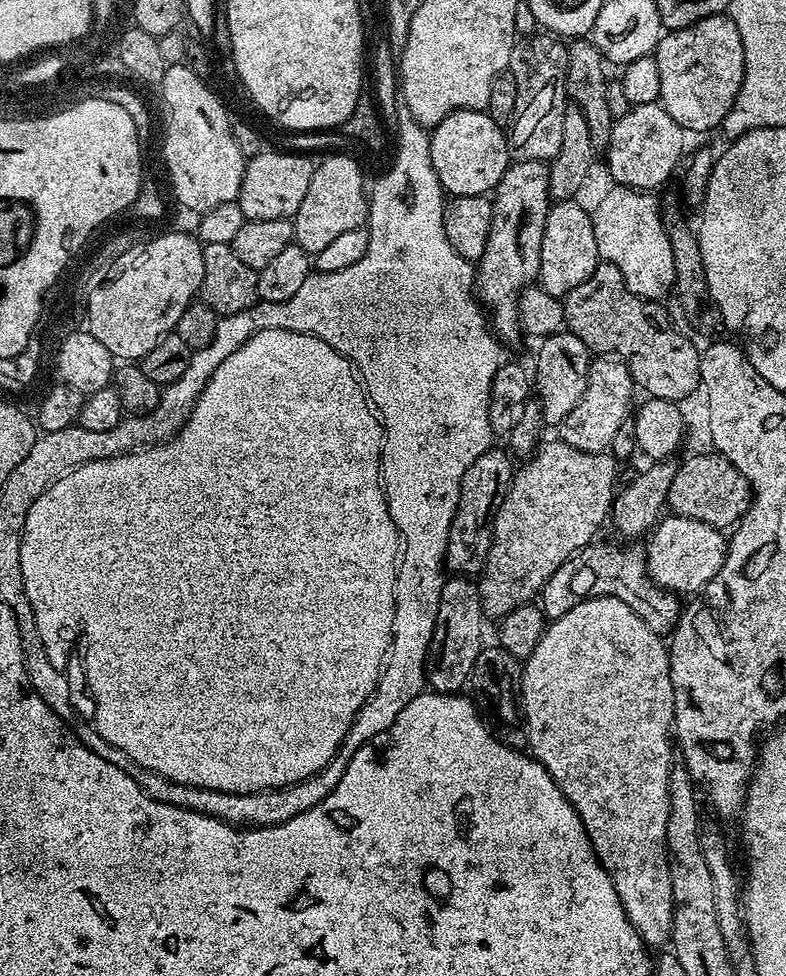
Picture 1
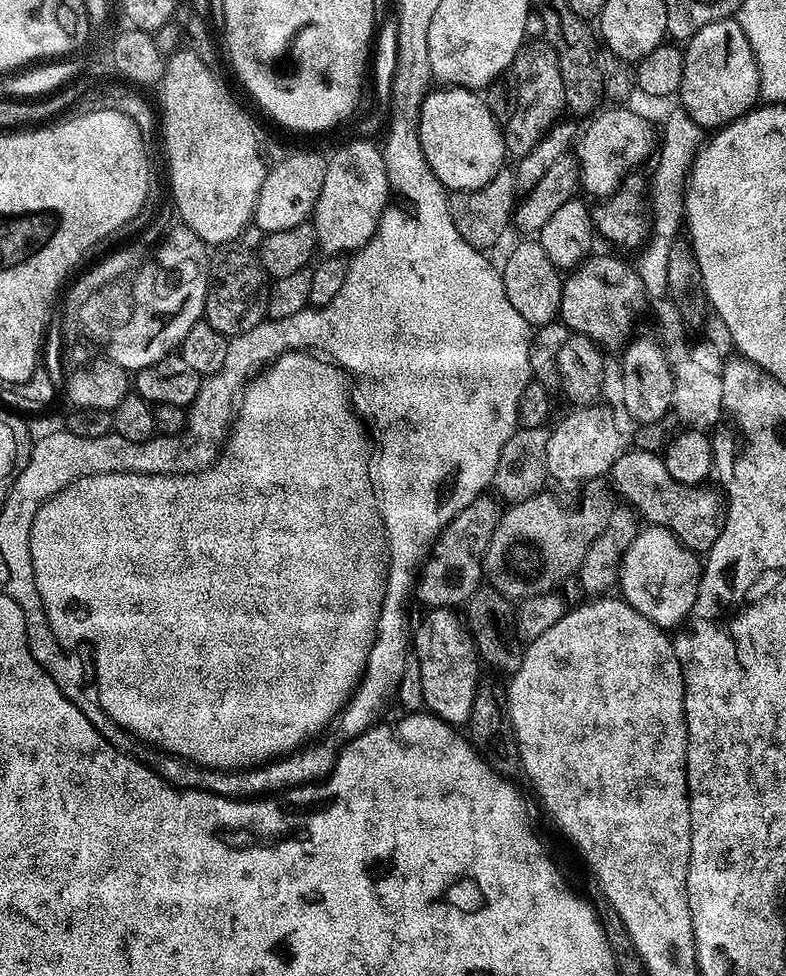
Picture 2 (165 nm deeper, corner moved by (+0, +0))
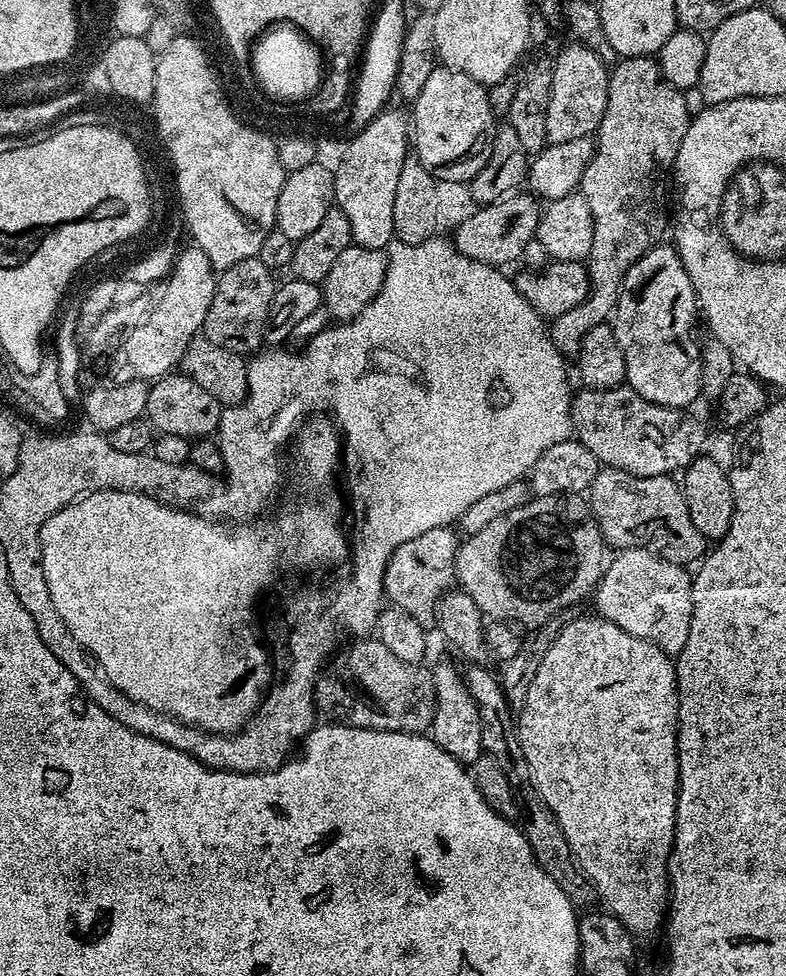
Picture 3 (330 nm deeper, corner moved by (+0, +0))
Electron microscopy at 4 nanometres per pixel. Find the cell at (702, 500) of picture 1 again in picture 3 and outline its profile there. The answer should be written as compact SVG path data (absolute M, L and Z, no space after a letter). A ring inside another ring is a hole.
M601 467L586 499L609 549L647 548L666 562L692 566L705 555L706 541L690 522L683 487L672 476L631 476L622 470Z

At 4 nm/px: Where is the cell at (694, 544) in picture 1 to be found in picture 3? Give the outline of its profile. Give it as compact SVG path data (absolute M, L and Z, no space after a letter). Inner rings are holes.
M625 548L617 551L596 585L595 611L605 620L622 626L626 634L658 646L673 658L680 655L690 634L692 617L692 576L682 564L666 562L647 548Z

